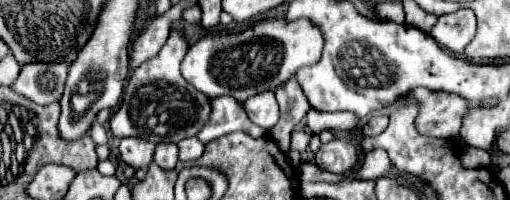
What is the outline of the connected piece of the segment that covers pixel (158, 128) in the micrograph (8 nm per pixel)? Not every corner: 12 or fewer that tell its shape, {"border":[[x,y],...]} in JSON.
{"border":[[171,30],[131,74],[111,134],[159,142],[195,136],[209,98],[187,84]]}

